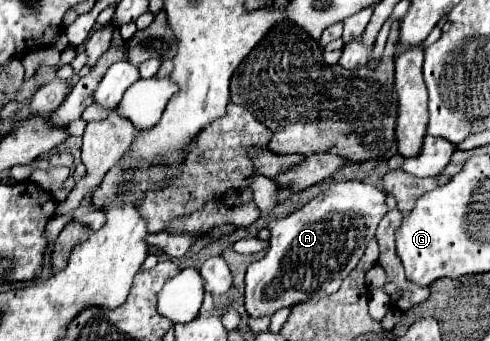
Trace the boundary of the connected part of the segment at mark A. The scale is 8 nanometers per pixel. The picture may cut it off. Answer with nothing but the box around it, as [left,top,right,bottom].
[245,181,387,317]

